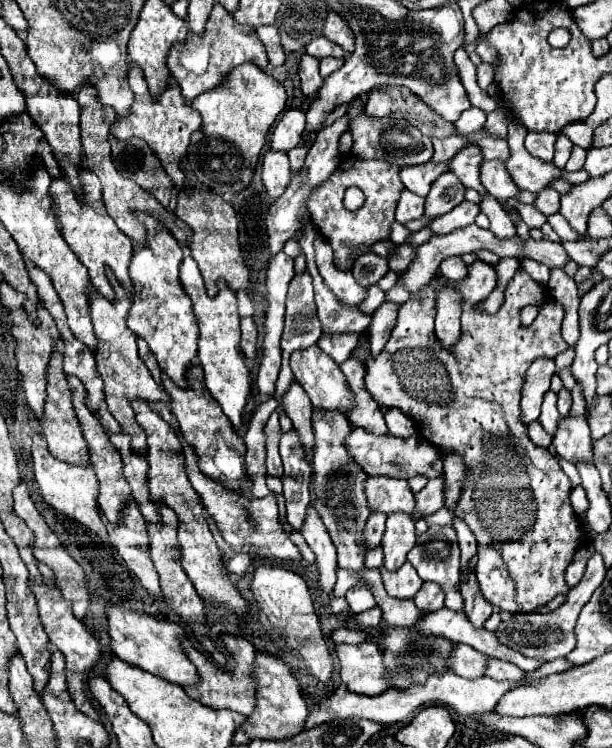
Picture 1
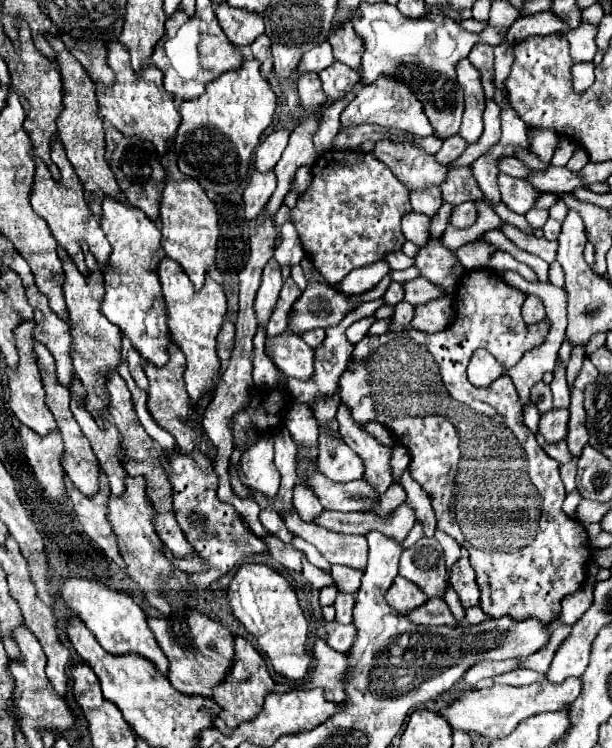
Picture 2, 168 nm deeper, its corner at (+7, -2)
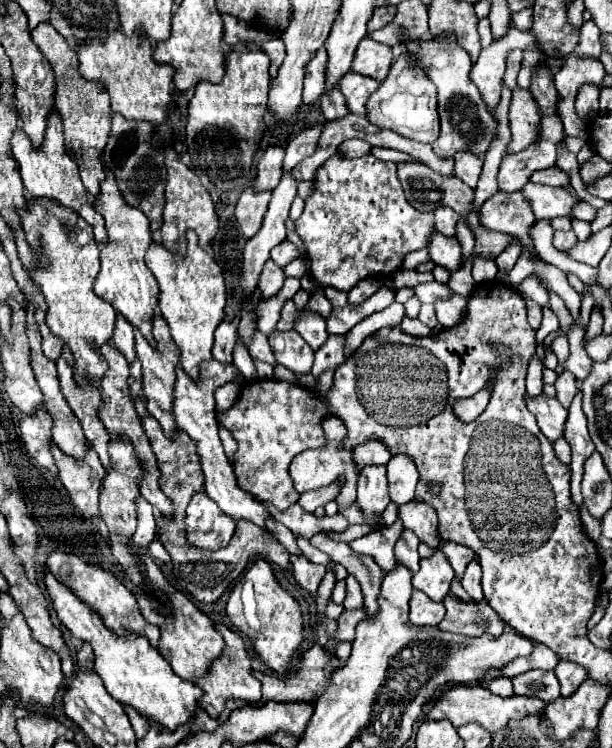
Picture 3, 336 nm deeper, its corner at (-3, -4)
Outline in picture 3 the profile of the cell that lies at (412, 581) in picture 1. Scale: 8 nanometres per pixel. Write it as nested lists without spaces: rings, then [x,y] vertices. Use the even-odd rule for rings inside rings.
[[[413,590],[409,600],[409,620],[415,626],[437,626],[445,616],[443,602],[431,600],[425,592]]]

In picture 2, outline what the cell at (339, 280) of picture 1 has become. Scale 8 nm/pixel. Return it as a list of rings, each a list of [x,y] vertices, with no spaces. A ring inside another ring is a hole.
[[[385,276],[375,288],[371,288],[369,292],[361,294],[361,296],[345,296],[341,292],[337,292],[333,286],[327,286],[327,284],[319,284],[319,282],[309,282],[309,286],[305,288],[305,292],[299,296],[299,300],[291,306],[289,314],[287,314],[287,326],[291,332],[295,334],[303,334],[307,330],[313,330],[313,328],[329,328],[329,326],[335,326],[339,324],[339,320],[349,314],[353,308],[357,308],[361,302],[367,302],[367,300],[377,300],[381,298],[387,288],[391,284],[391,278]]]

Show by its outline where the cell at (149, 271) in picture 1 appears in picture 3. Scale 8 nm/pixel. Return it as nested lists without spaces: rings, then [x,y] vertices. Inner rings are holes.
[[[107,172],[105,182],[101,182],[101,194],[95,200],[95,210],[105,218],[105,228],[109,234],[109,240],[105,248],[101,250],[101,270],[95,280],[95,294],[99,294],[105,302],[109,302],[125,320],[135,326],[145,340],[155,346],[153,338],[153,318],[157,314],[157,304],[159,304],[159,286],[155,276],[149,272],[145,266],[145,252],[153,244],[151,238],[151,228],[149,228],[149,218],[143,214],[143,210],[129,206],[115,182],[115,176]]]

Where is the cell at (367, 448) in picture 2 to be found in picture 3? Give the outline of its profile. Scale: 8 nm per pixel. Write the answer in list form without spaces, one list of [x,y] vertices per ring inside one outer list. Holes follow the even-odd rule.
[[[385,466],[361,468],[359,484],[357,484],[357,502],[359,502],[359,508],[365,512],[367,524],[377,526],[379,524],[377,514],[381,514],[385,506],[391,502]]]

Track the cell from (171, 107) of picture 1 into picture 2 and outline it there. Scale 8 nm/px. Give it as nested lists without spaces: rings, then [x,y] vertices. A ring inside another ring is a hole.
[[[119,42],[109,44],[107,64],[115,72],[115,84],[97,92],[99,112],[103,120],[107,120],[125,136],[141,136],[143,140],[149,140],[157,148],[159,156],[163,156],[167,150],[167,140],[175,136],[181,122],[179,110],[173,102],[173,94],[163,88],[163,72],[153,64],[143,64],[141,72],[135,74],[129,64],[129,52]]]

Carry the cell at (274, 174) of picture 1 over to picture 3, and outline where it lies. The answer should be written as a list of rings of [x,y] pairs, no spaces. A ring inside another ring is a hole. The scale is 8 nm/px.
[[[247,188],[241,194],[241,198],[237,202],[235,216],[237,216],[237,222],[239,222],[245,238],[251,238],[261,228],[263,216],[265,216],[269,200],[271,200],[271,194],[273,194],[271,190],[255,192],[253,188]]]

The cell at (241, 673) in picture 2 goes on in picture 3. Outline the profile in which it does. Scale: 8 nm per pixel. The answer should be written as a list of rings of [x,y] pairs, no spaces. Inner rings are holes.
[[[215,624],[215,628],[219,628],[219,632],[223,634],[227,646],[225,646],[221,658],[217,658],[215,664],[211,666],[211,674],[207,674],[207,678],[201,678],[201,680],[197,682],[197,684],[203,688],[203,692],[205,692],[205,696],[199,700],[199,704],[201,704],[201,708],[203,708],[213,720],[217,720],[219,714],[223,712],[227,698],[245,700],[245,702],[249,702],[249,704],[257,704],[259,698],[261,698],[261,682],[251,674],[251,672],[253,672],[251,656],[249,656],[249,652],[247,652],[245,644],[243,644],[243,638],[241,638],[237,632],[233,632],[233,630],[229,630],[227,626],[223,626],[223,624]]]

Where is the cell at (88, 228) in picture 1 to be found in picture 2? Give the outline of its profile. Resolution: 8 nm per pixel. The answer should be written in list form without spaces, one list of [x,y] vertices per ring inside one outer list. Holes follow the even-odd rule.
[[[53,140],[51,142],[51,160],[57,164],[59,172],[61,172],[61,180],[55,182],[51,178],[51,172],[47,170],[47,166],[35,156],[35,176],[33,176],[33,188],[31,188],[31,206],[33,206],[33,212],[37,212],[37,216],[41,216],[47,226],[51,228],[55,240],[65,248],[65,252],[71,256],[71,260],[75,262],[75,266],[79,268],[81,274],[89,276],[89,270],[85,266],[85,258],[83,258],[83,250],[81,250],[81,240],[89,244],[89,250],[91,254],[97,258],[97,262],[103,266],[107,264],[109,260],[109,254],[111,254],[111,244],[109,240],[105,238],[105,234],[101,232],[101,226],[99,226],[99,220],[91,214],[85,198],[83,198],[83,186],[73,170],[73,166],[69,164],[67,156],[65,156],[65,150],[63,150],[63,144],[59,140]]]

